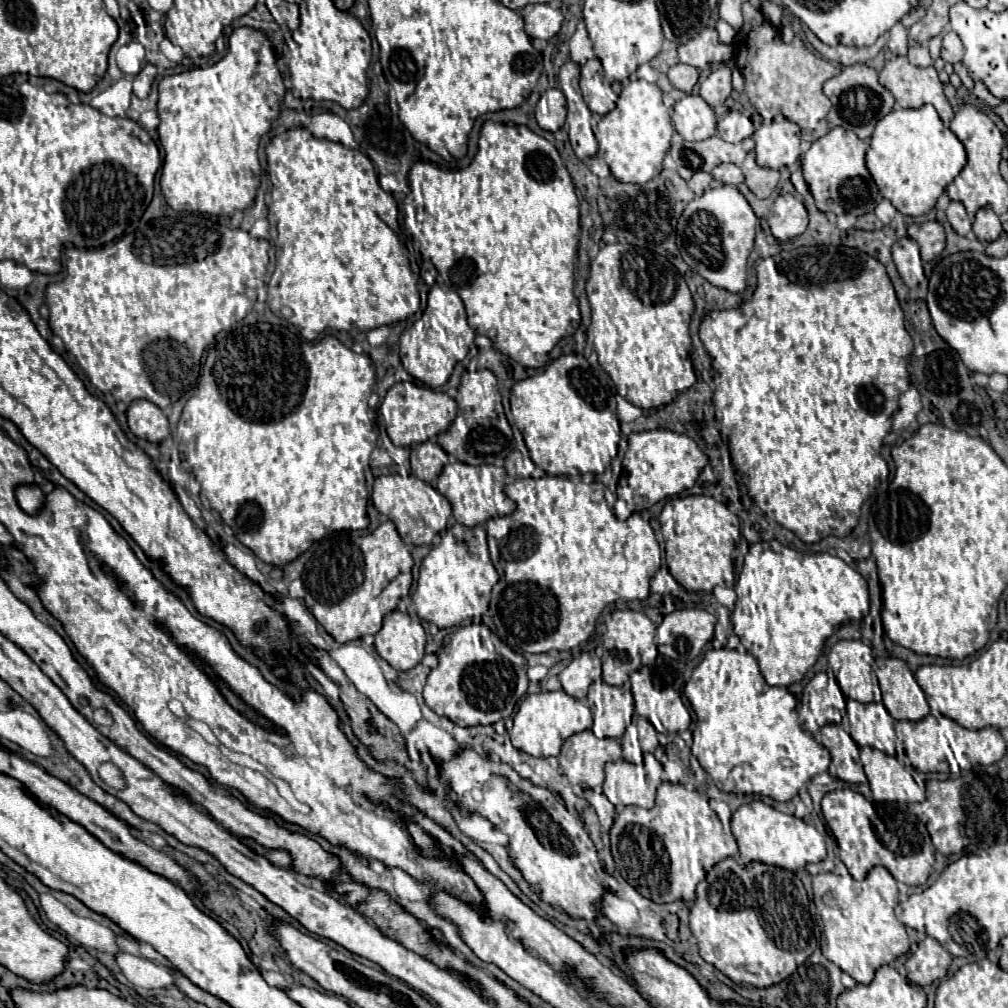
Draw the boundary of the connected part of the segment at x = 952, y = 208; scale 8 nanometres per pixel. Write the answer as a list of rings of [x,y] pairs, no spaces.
[[[951,202],[949,208],[947,208],[947,220],[959,236],[967,236],[971,232],[971,222],[967,218],[967,212],[965,212],[963,204]]]

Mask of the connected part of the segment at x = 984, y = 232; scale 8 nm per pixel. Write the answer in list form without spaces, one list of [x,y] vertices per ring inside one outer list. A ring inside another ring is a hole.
[[[981,208],[977,212],[977,216],[975,216],[973,232],[985,244],[997,240],[1001,236],[1001,232],[1003,232],[1001,222],[999,222],[999,216],[995,212],[991,212],[991,208]]]

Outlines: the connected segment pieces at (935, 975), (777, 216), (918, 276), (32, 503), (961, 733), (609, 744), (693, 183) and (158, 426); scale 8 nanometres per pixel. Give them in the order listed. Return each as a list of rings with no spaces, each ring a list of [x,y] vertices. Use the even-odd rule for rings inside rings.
[[[927,936],[919,942],[917,952],[911,954],[905,962],[907,978],[919,986],[933,984],[935,980],[947,976],[947,968],[951,960],[953,956],[935,938]]]
[[[781,194],[771,206],[767,222],[777,240],[791,240],[807,230],[807,210],[793,194]]]
[[[909,236],[899,238],[893,248],[893,262],[897,266],[897,272],[901,276],[901,280],[909,286],[915,288],[921,280],[923,280],[923,262],[919,258],[919,246],[915,240],[911,240]]]
[[[17,484],[15,486],[15,498],[17,498],[17,504],[21,506],[21,510],[25,514],[39,514],[41,508],[45,506],[45,498],[47,498],[47,490],[43,484]]]
[[[947,717],[940,718],[940,739],[946,738],[961,772],[980,764],[995,764],[1005,754],[1005,740],[997,728],[969,730]]]
[[[593,726],[565,740],[559,766],[571,784],[595,788],[603,784],[603,764],[621,758],[621,744],[615,738],[597,738]]]
[[[695,172],[695,176],[689,180],[689,188],[691,188],[697,196],[701,196],[701,194],[709,188],[711,180],[713,180],[711,174],[707,174],[707,172]]]
[[[135,400],[127,408],[127,422],[129,422],[129,430],[137,438],[149,442],[161,442],[171,434],[167,416],[159,406],[155,406],[149,400]]]

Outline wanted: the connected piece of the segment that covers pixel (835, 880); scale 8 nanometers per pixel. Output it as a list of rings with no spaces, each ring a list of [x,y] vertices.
[[[875,866],[861,882],[841,878],[833,872],[817,874],[813,878],[813,896],[823,921],[822,953],[857,982],[869,984],[875,978],[877,968],[891,964],[909,950],[905,926],[893,914],[893,908],[899,902],[897,880],[887,868]]]

